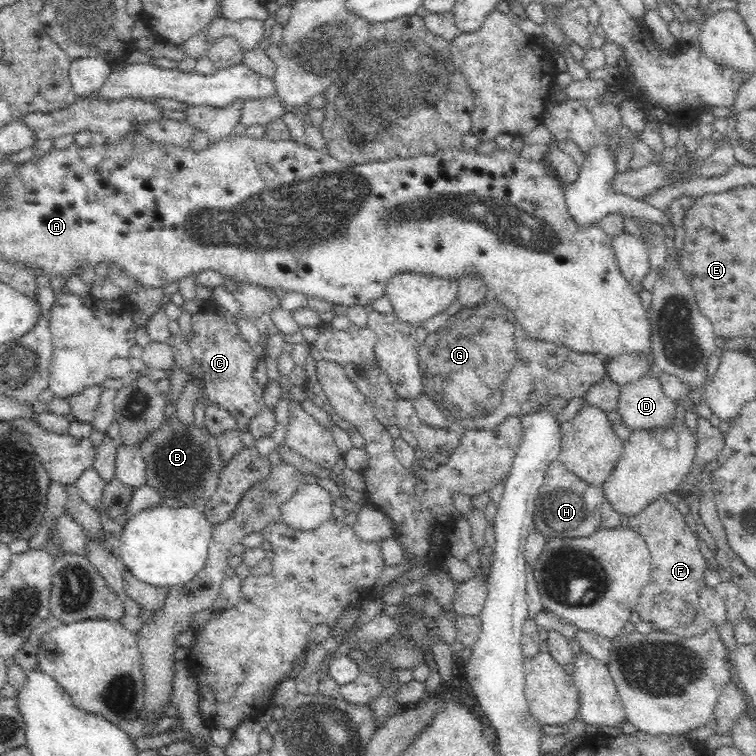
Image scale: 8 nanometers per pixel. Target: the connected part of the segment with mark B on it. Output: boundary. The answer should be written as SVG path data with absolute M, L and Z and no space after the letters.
M178 417L162 424L140 442L140 453L146 462L146 485L160 492L165 498L180 502L178 506L203 508L216 493L224 463L220 457L217 438L205 425L184 424Z

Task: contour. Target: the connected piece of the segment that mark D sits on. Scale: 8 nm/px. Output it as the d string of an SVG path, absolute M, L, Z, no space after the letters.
M642 377L620 386L619 406L622 423L630 430L652 430L675 421L675 401L666 396L655 377Z

